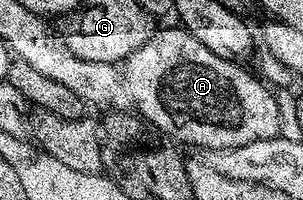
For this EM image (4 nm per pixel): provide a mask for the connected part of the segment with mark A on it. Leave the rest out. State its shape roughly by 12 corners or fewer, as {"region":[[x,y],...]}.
{"region":[[183,26],[124,60],[143,118],[212,153],[275,139],[263,78]]}

